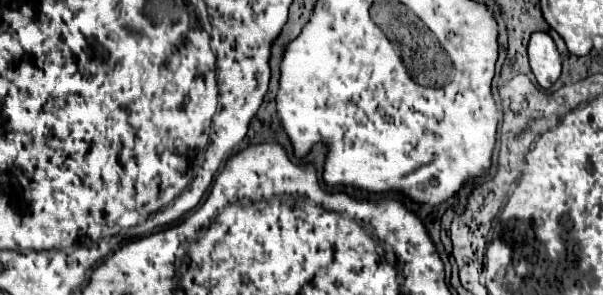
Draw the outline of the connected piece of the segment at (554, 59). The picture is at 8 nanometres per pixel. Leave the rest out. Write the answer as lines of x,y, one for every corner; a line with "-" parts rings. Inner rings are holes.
533,33
529,41
529,63
537,83
543,89
553,87
561,75
561,53
549,33

